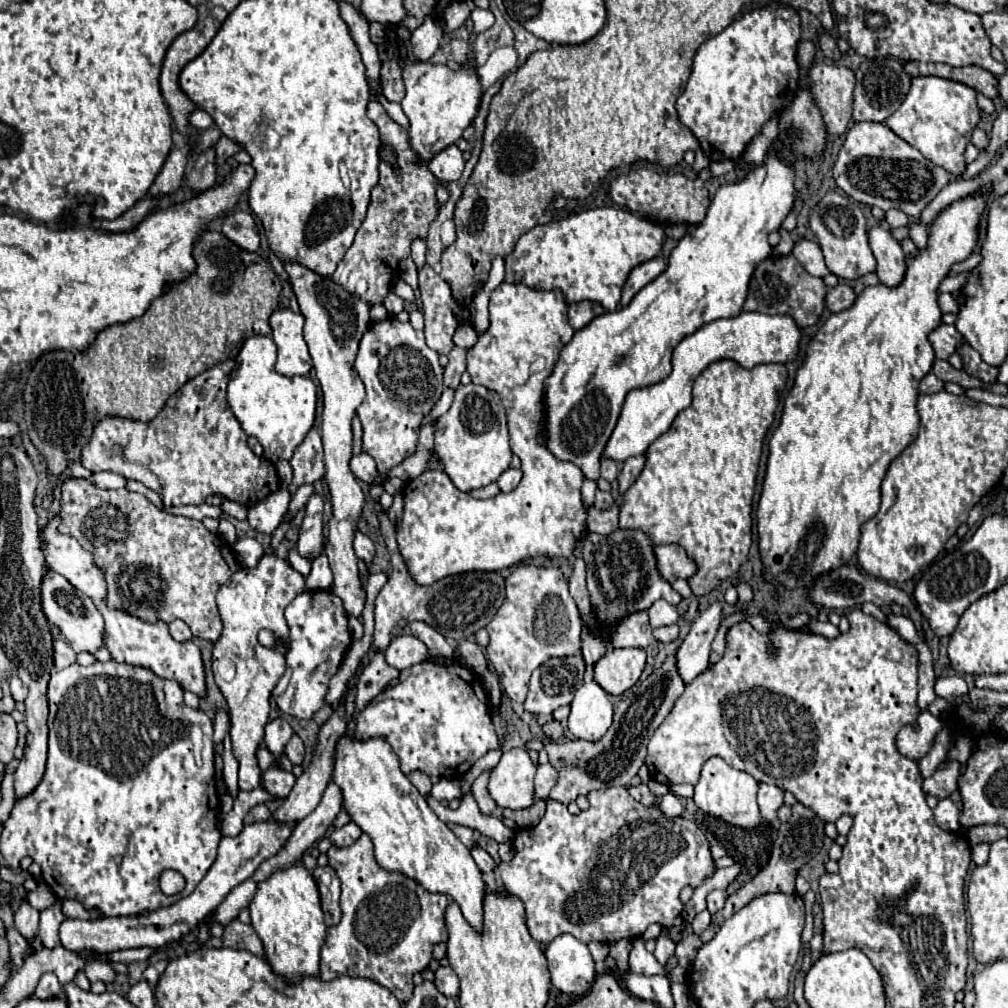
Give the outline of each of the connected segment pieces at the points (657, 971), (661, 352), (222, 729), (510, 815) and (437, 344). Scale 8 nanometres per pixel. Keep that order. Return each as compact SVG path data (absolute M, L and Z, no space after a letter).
M634 939L630 951L630 971L632 973L642 973L642 975L664 975L664 965L660 965L652 953L646 951L644 939Z
M780 153L766 155L760 167L748 169L748 175L738 183L724 183L706 213L706 219L698 225L690 225L684 239L672 249L668 257L668 267L644 289L640 289L630 305L598 315L584 329L578 329L570 343L562 349L560 359L546 379L546 437L548 449L564 461L576 463L586 479L596 481L600 477L600 455L614 431L620 417L624 397L630 389L646 387L662 381L672 371L672 351L674 347L698 327L718 317L736 317L742 311L750 277L758 265L764 261L772 247L768 243L768 233L778 231L784 217L794 205L794 169L786 165Z
M218 711L216 713L216 719L214 719L214 741L216 743L222 743L224 741L226 733L228 733L228 725L230 725L228 715L224 711Z
M538 799L532 807L528 809L520 809L520 811L514 811L514 809L504 809L504 817L506 819L512 819L516 821L516 825L520 829L530 829L534 827L542 817L544 817L544 809L546 809L546 803L542 799Z
M424 265L424 269L420 269L418 279L420 279L420 301L426 321L424 327L426 343L440 355L448 355L450 349L454 347L452 335L460 325L456 319L460 305L452 299L448 283L430 265Z

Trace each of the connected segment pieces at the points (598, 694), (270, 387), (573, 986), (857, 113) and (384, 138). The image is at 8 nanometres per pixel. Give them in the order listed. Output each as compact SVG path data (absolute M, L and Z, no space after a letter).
M594 681L584 683L574 693L570 705L568 729L574 737L586 741L598 741L612 725L610 695Z
M254 335L244 341L236 367L228 381L228 405L232 407L242 429L256 437L264 447L264 457L272 463L290 459L296 447L304 441L306 433L314 425L316 415L316 385L310 377L284 377L276 373L276 343L272 337Z
M558 935L544 951L552 987L566 995L584 995L594 983L594 959L586 943L572 935Z
M878 57L864 61L856 71L856 89L854 89L854 121L886 121L904 101L910 91L910 75L904 71L902 61L894 57Z
M370 99L366 107L366 115L376 123L380 131L380 151L390 149L396 155L398 167L394 169L390 163L380 161L380 181L372 189L370 205L366 219L362 221L352 247L346 251L344 259L338 263L338 269L332 275L332 281L342 285L350 295L360 297L370 307L382 303L384 297L392 289L394 277L398 277L396 261L402 261L410 255L410 245L414 239L424 239L428 233L428 225L438 215L436 187L438 179L430 173L428 165L420 161L418 153L410 147L410 137L404 127L394 123L386 109Z

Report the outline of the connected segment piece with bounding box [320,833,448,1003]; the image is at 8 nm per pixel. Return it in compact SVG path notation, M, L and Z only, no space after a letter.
M362 833L358 841L346 849L330 847L328 865L336 871L342 883L342 895L340 895L342 919L338 925L328 927L328 937L320 953L320 979L332 981L334 977L340 977L340 975L364 977L386 987L390 993L396 995L400 1003L406 1003L414 989L414 983L412 983L414 973L424 971L428 963L432 961L434 945L448 939L446 925L444 925L444 909L448 905L448 895L430 893L418 881L402 873L392 873L380 867L374 859L372 841L366 833Z

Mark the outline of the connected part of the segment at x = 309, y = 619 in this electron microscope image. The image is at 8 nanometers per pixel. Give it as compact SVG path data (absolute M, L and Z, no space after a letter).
M306 591L286 607L286 621L290 625L290 649L286 653L286 673L272 691L276 705L294 717L312 719L314 713L326 705L328 683L342 665L342 659L352 643L348 627L348 613L342 599L332 591Z

